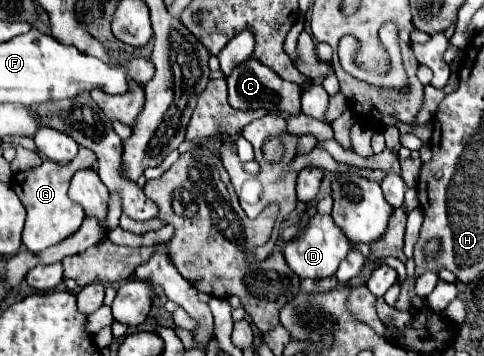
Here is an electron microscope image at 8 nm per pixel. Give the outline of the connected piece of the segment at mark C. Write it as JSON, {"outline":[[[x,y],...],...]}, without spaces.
{"outline":[[[252,57],[246,59],[246,63],[238,65],[238,69],[234,69],[234,73],[226,81],[228,81],[228,103],[234,109],[246,111],[264,107],[270,113],[282,113],[284,117],[300,113],[300,87],[290,81],[282,81],[278,75],[274,75],[274,71],[270,71]]]}

